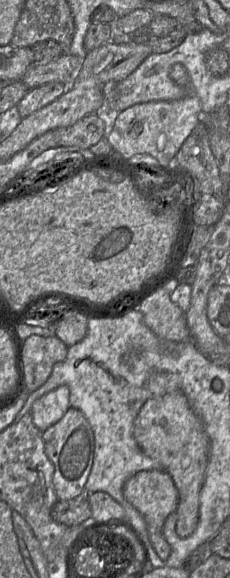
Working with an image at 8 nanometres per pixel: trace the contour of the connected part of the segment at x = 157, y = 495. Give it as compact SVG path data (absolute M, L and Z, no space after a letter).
M162 470L139 471L131 476L123 485L124 498L143 516L149 540L161 560L166 562L171 553L171 547L163 536L163 526L166 518L175 512L179 496L171 476Z

